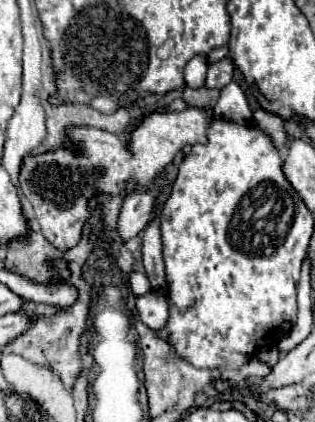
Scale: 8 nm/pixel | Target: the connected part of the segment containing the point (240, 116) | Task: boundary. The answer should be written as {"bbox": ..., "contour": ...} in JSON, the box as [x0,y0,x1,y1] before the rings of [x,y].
{"bbox":[214,81,252,123],"contour":[[[232,81],[220,91],[220,99],[214,105],[214,117],[222,117],[234,123],[250,123],[252,121],[252,109],[246,101],[246,95],[242,89]]]}

